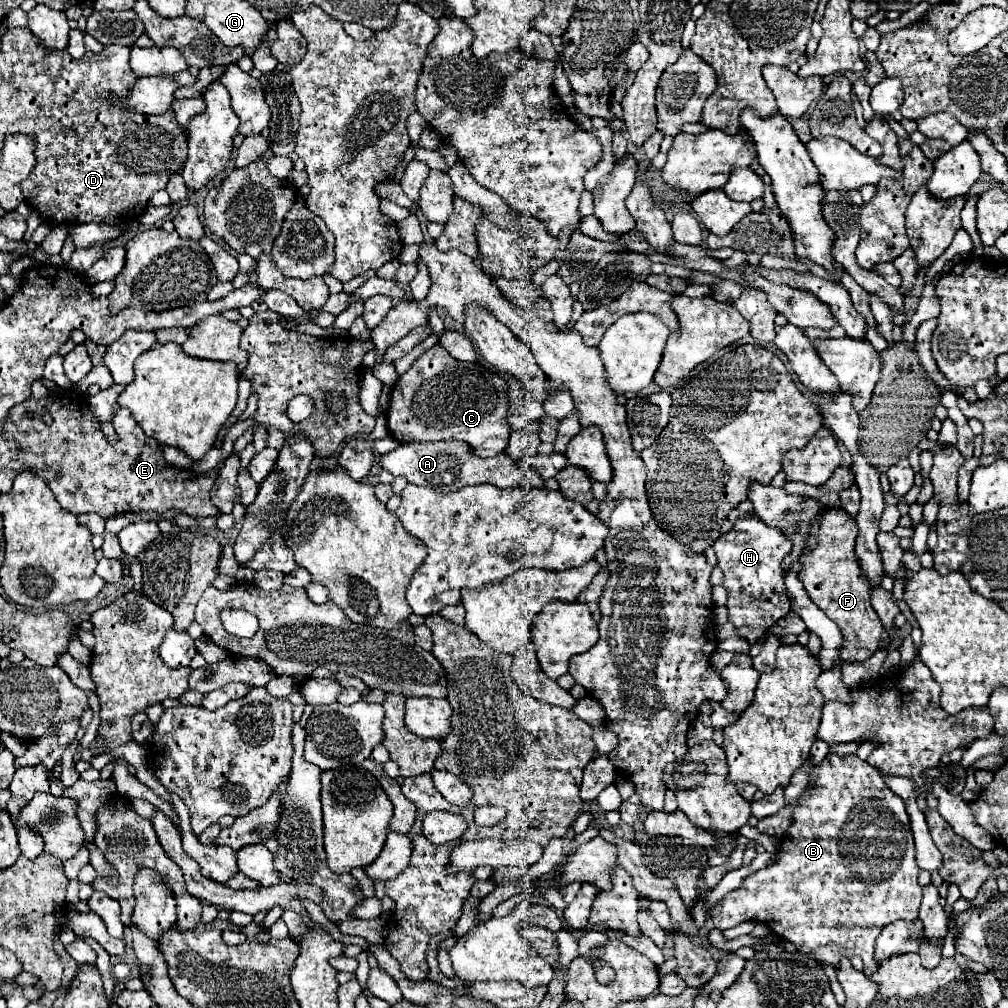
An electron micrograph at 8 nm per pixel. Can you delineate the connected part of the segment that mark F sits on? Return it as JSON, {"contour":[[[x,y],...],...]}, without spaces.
{"contour":[[[828,508],[822,514],[818,544],[810,556],[802,556],[802,568],[798,572],[798,580],[804,584],[810,600],[832,620],[842,632],[842,648],[840,662],[860,662],[870,658],[884,636],[884,626],[878,620],[872,604],[870,604],[870,586],[868,580],[860,574],[854,542],[856,542],[858,526],[842,508]]]}

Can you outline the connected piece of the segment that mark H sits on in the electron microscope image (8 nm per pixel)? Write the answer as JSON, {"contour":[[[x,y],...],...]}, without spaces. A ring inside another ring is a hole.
{"contour":[[[746,516],[736,520],[734,528],[720,536],[712,548],[718,556],[718,566],[724,572],[722,586],[728,594],[726,606],[730,622],[736,626],[738,636],[752,646],[772,624],[790,612],[790,600],[786,594],[780,562],[792,550],[792,542],[782,532],[778,532],[778,528],[766,526],[756,516]]]}

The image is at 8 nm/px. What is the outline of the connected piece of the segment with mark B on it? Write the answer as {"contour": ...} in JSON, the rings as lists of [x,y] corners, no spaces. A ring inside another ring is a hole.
{"contour":[[[828,752],[826,758],[816,768],[812,768],[808,786],[810,788],[802,794],[802,798],[798,800],[798,806],[794,806],[794,810],[792,810],[792,824],[790,824],[788,832],[784,834],[784,838],[780,842],[776,860],[770,866],[766,866],[766,868],[746,876],[738,890],[728,892],[722,900],[718,900],[712,906],[712,910],[710,910],[710,918],[712,918],[712,922],[714,922],[714,926],[718,930],[726,930],[726,928],[738,926],[738,924],[742,924],[746,920],[764,922],[776,936],[790,940],[800,952],[814,954],[820,962],[828,962],[832,966],[838,966],[838,962],[842,958],[860,956],[864,960],[864,972],[870,976],[870,974],[874,974],[878,970],[878,964],[874,962],[874,942],[876,942],[880,930],[886,924],[896,922],[896,920],[916,920],[918,918],[918,904],[902,904],[902,896],[904,898],[918,898],[918,880],[916,880],[918,878],[918,866],[914,862],[914,840],[912,840],[910,820],[908,820],[906,810],[904,810],[904,802],[890,788],[886,788],[886,784],[882,782],[880,772],[874,766],[870,766],[868,762],[860,760],[856,754],[834,754],[834,752]]]}

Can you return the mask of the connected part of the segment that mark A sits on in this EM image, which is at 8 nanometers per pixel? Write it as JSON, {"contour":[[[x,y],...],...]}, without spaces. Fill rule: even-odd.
{"contour":[[[454,440],[400,444],[396,450],[380,456],[378,464],[394,476],[404,476],[410,484],[428,486],[444,494],[456,492],[464,486],[476,486],[476,484],[492,484],[498,488],[514,488],[514,486],[542,488],[544,486],[544,480],[540,480],[534,470],[516,468],[514,460],[506,458],[504,454],[498,454],[494,458],[478,458],[470,450],[470,446],[466,446],[464,442],[454,442]]]}

